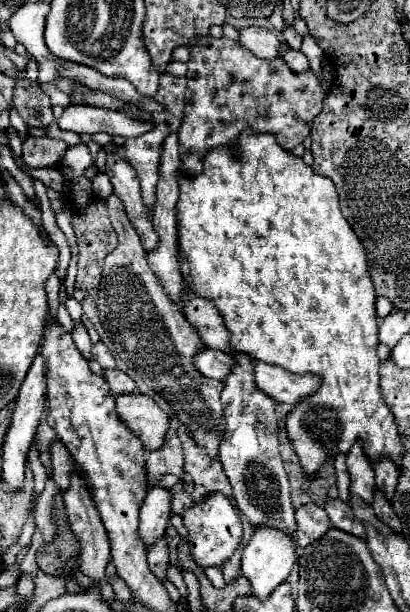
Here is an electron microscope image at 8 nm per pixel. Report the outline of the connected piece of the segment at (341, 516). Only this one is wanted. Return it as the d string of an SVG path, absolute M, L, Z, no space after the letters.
M339 498L327 500L325 512L329 514L329 518L331 518L331 522L333 522L335 528L339 528L339 530L343 530L347 534L353 534L353 536L365 540L365 528L363 528L363 524L355 518L353 510L345 502L341 502Z

